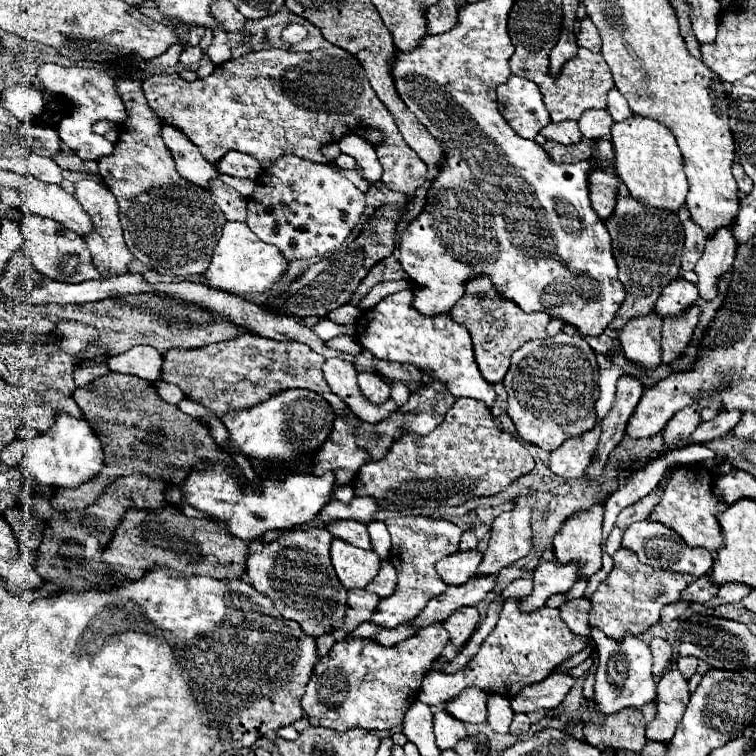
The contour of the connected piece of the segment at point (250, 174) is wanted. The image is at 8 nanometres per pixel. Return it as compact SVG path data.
M227 152L219 164L215 162L215 168L219 174L229 174L237 178L257 178L261 174L261 166L255 158L243 154L243 152Z

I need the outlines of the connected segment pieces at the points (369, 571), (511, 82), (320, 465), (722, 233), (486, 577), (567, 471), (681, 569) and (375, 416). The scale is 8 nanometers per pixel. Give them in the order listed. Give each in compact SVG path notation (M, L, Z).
M333 538L331 562L341 584L347 590L351 590L351 588L365 588L375 578L381 560L375 550L363 550L345 540Z
M511 74L505 84L497 88L497 102L507 124L521 136L534 140L550 122L550 114L535 82Z
M349 416L345 422L343 418L335 420L333 432L323 444L323 450L315 454L315 474L323 474L327 470L335 470L337 484L351 482L359 468L365 464L369 454L361 450L355 442L355 416Z
M723 226L713 232L707 242L707 248L701 260L695 264L695 272L699 274L699 294L705 300L715 298L717 278L731 270L731 262L737 250L737 240L733 236L733 226Z
M483 574L483 576L473 576L471 580L459 586L447 586L443 594L435 596L423 608L423 614L415 618L415 626L429 626L435 622L443 622L461 606L475 606L485 598L487 592L495 588L495 584L497 584L497 574Z
M597 420L593 430L577 438L571 438L569 442L563 442L563 446L553 450L549 462L553 474L561 476L563 480L579 478L585 472L585 468L593 462L593 454L599 446L599 434L601 434L601 420Z
M643 520L643 522L631 524L623 534L623 546L633 550L643 564L661 568L665 572L677 572L677 574L695 576L695 578L707 574L707 570L711 570L711 562L713 562L713 556L709 550L689 548L675 530L671 530L669 526L665 526L661 522L653 522L653 520Z
M331 358L323 364L323 374L331 390L351 408L351 412L367 422L381 422L387 418L393 410L397 410L397 404L393 400L387 400L383 404L369 402L357 384L357 372L353 368L353 362Z

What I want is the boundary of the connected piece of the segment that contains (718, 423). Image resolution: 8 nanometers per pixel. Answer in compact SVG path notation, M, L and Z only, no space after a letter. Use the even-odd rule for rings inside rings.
M731 410L731 412L719 412L713 420L703 422L697 426L697 430L691 434L691 442L711 442L721 438L723 434L727 434L737 422L739 422L741 414L739 410Z

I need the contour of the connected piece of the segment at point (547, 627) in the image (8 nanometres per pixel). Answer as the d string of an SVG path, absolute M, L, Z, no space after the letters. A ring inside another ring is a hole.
M519 598L505 600L497 626L463 670L455 674L429 670L427 678L423 678L419 700L429 706L443 704L461 694L465 688L479 688L487 694L501 694L505 698L515 698L519 690L545 680L559 664L569 660L573 654L581 652L589 644L587 636L571 634L567 624L561 620L557 608L543 606L541 610L525 612L519 606L521 606Z

